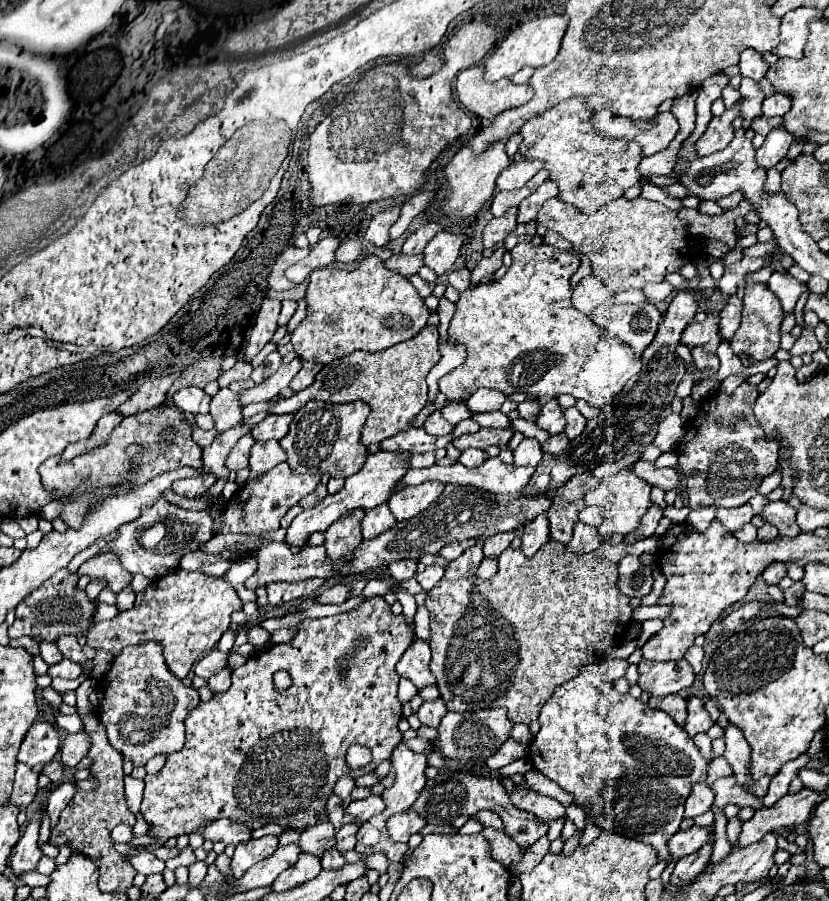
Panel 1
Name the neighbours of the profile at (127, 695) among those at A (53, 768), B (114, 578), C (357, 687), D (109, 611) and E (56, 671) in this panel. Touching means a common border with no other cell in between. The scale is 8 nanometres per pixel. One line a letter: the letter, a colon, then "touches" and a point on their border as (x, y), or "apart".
A: apart
B: apart
C: touches (185, 729)
D: apart
E: apart

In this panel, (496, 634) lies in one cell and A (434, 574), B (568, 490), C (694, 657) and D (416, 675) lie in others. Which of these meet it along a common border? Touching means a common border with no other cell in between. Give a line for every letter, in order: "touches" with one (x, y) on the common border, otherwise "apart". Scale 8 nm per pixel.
A: touches (438, 582)
B: touches (558, 542)
C: apart
D: touches (429, 662)

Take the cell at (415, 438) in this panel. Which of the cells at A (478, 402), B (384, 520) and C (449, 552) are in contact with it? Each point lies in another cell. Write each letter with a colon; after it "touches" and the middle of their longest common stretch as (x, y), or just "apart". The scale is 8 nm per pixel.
A: apart
B: apart
C: apart

